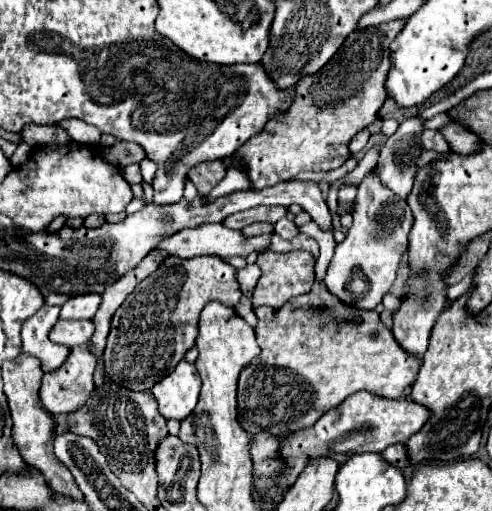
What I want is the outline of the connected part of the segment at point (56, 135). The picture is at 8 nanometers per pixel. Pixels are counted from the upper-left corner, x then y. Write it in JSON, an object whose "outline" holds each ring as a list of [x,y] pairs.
{"outline":[[[26,125],[22,129],[22,141],[32,145],[32,147],[44,147],[48,143],[72,143],[72,137],[68,135],[68,131],[60,125],[48,125],[48,127],[40,127],[40,125]]]}

